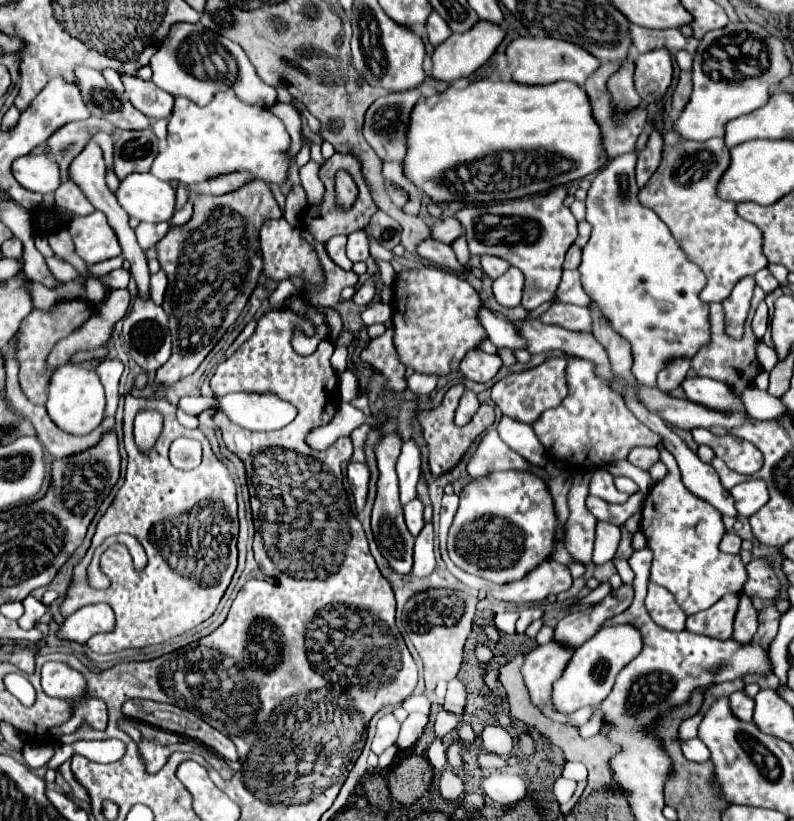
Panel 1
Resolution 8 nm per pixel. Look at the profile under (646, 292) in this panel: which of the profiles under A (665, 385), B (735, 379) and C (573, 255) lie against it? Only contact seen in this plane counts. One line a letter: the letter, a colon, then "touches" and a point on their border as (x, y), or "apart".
A: touches (667, 366)
B: touches (710, 333)
C: touches (580, 259)

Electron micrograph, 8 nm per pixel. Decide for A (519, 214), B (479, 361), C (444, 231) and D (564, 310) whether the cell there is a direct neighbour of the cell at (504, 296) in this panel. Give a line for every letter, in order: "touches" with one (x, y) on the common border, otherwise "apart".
A: touches (524, 280)
B: apart
C: apart
D: apart

